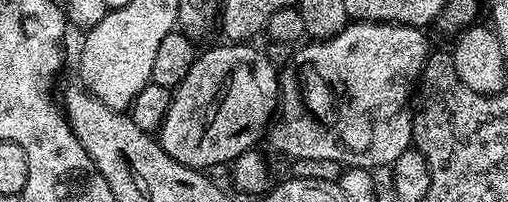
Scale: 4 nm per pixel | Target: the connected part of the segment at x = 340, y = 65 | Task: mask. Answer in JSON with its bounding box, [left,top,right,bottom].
[268,21,428,169]

